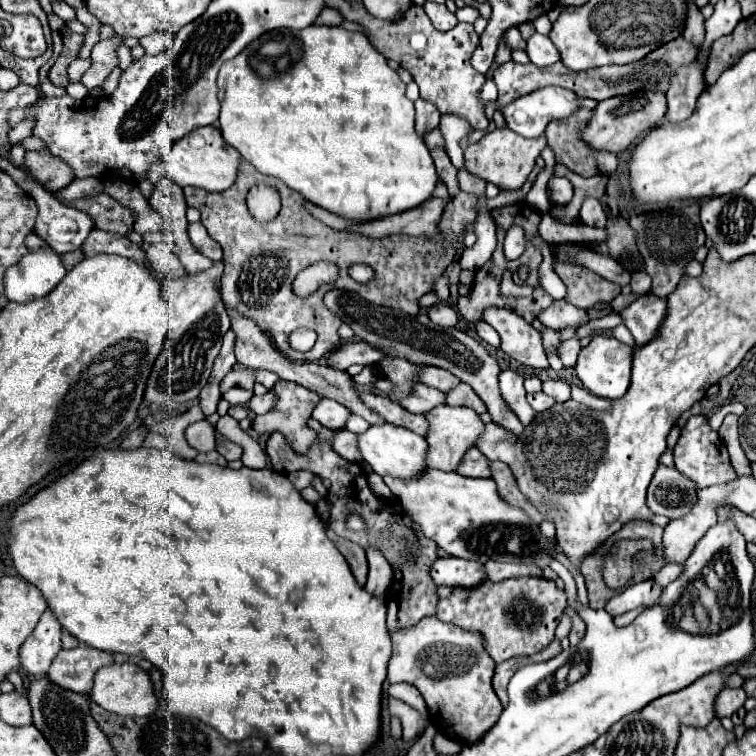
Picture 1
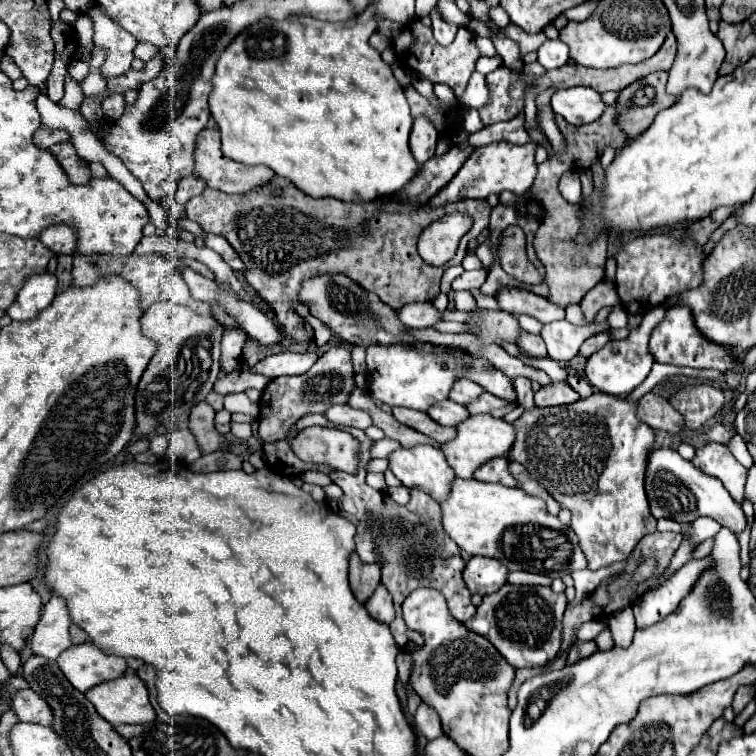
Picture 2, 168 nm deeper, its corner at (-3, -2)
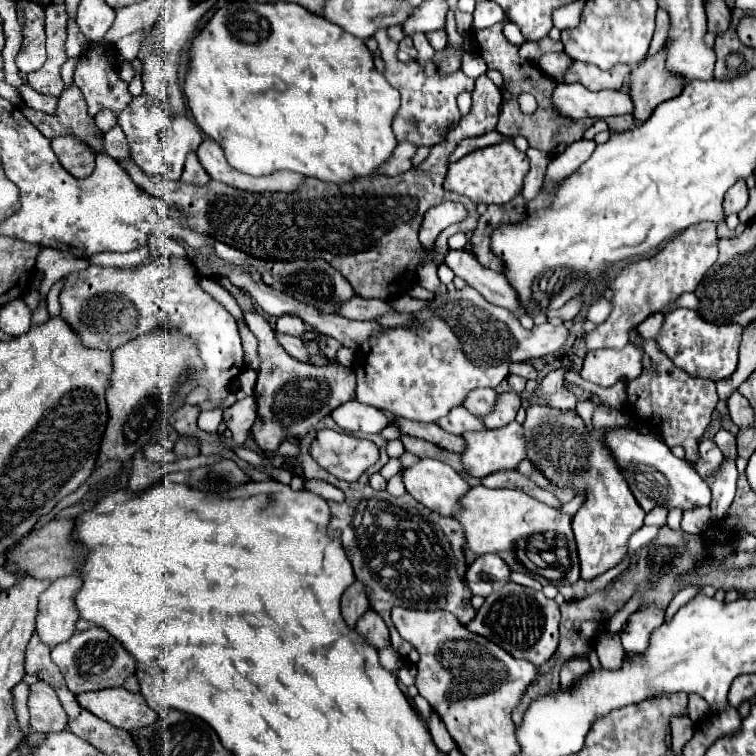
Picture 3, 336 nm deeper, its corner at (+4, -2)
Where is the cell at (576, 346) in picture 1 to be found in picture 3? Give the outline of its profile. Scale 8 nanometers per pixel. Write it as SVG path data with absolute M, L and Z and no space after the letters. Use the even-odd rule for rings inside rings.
M715 222L693 224L665 244L665 248L661 248L653 258L627 264L611 284L611 290L615 292L613 312L607 322L587 334L587 348L625 348L625 344L629 344L629 330L637 328L651 314L667 312L669 304L673 304L683 292L695 292L705 272L717 260L719 238L715 236L715 226Z

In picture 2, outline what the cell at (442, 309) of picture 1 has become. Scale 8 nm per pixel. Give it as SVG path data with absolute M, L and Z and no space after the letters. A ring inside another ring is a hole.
M428 302L406 304L402 310L398 310L398 318L410 328L434 328L438 322L442 322L440 312Z

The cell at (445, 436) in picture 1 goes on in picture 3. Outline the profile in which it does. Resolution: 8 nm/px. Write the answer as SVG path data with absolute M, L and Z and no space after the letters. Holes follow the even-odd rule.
M511 422L499 430L467 432L463 434L463 438L467 442L467 450L461 454L463 466L471 476L477 476L477 478L485 478L501 470L517 470L517 464L527 458L527 440L523 436L523 426L517 422Z

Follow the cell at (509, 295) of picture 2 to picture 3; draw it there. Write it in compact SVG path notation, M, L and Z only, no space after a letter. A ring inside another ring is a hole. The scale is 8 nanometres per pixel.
M447 250L445 264L455 272L455 276L463 278L471 288L483 294L485 300L497 306L505 306L511 312L517 312L517 308L521 308L517 292L513 292L505 276L481 266L469 250Z

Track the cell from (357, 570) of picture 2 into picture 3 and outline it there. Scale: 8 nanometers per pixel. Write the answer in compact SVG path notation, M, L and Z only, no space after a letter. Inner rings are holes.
M357 580L355 584L351 584L343 598L341 598L341 612L343 612L343 618L347 622L349 628L355 628L357 620L369 610L369 600L367 600L367 594L363 590L363 584Z

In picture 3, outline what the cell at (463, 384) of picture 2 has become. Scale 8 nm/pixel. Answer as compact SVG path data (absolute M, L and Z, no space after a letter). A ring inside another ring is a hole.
M477 388L473 390L467 400L463 402L463 406L477 418L481 416L487 416L489 412L493 412L493 404L497 402L497 390L493 388Z

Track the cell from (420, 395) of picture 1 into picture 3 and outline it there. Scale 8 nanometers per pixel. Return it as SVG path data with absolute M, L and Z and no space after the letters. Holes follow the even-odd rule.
M463 406L453 408L453 410L449 412L449 416L441 418L437 424L439 424L445 432L449 432L449 434L459 434L459 436L465 434L465 432L483 432L483 430L487 430L485 424L483 424L477 416L469 414Z

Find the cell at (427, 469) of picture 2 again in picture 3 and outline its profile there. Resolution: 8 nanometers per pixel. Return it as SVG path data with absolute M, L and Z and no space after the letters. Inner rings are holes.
M431 458L407 468L403 482L409 494L441 516L455 516L461 510L461 496L471 488L451 466Z

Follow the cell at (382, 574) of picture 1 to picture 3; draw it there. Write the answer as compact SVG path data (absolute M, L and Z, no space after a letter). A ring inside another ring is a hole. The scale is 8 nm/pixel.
M369 610L365 616L361 616L355 630L377 650L383 650L389 646L389 630L387 630L385 622L381 620L381 616L377 616L373 610Z

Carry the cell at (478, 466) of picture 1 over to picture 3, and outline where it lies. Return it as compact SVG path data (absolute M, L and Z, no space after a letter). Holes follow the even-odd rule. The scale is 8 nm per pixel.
M505 470L505 472L497 472L497 474L491 474L491 476L485 476L483 480L483 486L487 488L519 488L519 490L525 490L529 496L553 506L553 508L561 508L563 504L557 500L557 496L553 496L553 492L547 492L543 488L539 488L533 480L529 480L525 474L517 472L517 470Z

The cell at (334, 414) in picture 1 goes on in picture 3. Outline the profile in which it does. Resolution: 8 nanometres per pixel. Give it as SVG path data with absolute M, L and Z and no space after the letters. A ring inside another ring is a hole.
M357 400L341 404L331 418L347 432L365 432L365 434L379 434L385 426L389 426L389 418L367 404L361 404Z

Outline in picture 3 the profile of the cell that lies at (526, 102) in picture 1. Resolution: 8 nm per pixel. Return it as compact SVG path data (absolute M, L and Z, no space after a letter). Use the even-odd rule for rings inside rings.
M557 84L553 104L567 118L607 118L617 114L633 114L633 100L621 90L591 92L581 84Z

